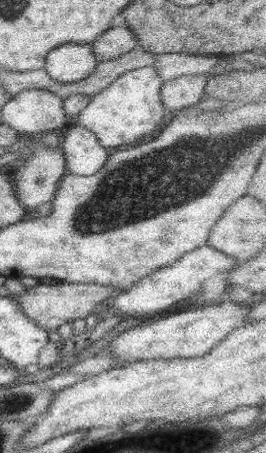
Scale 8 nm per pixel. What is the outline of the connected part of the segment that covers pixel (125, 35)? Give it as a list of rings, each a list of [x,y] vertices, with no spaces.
[[[124,27],[108,28],[100,34],[91,44],[96,61],[116,59],[123,53],[132,51],[138,45],[138,39],[132,35],[131,30]]]

